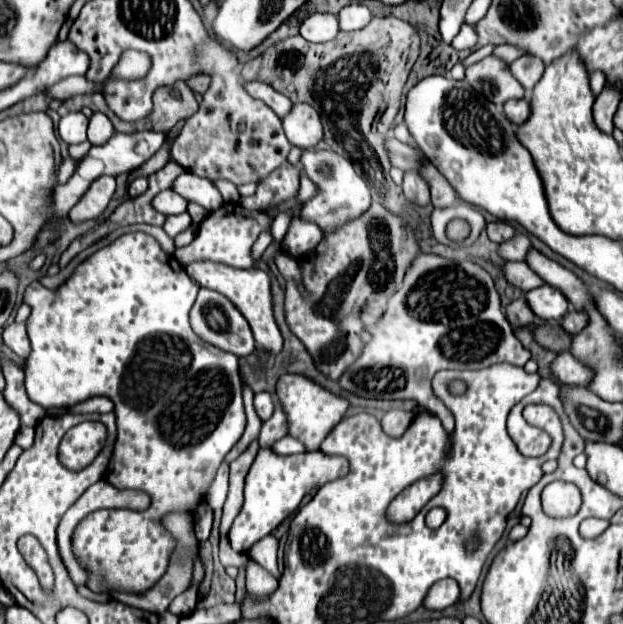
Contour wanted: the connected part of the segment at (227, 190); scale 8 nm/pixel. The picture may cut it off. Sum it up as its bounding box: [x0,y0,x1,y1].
[213,180,240,203]

